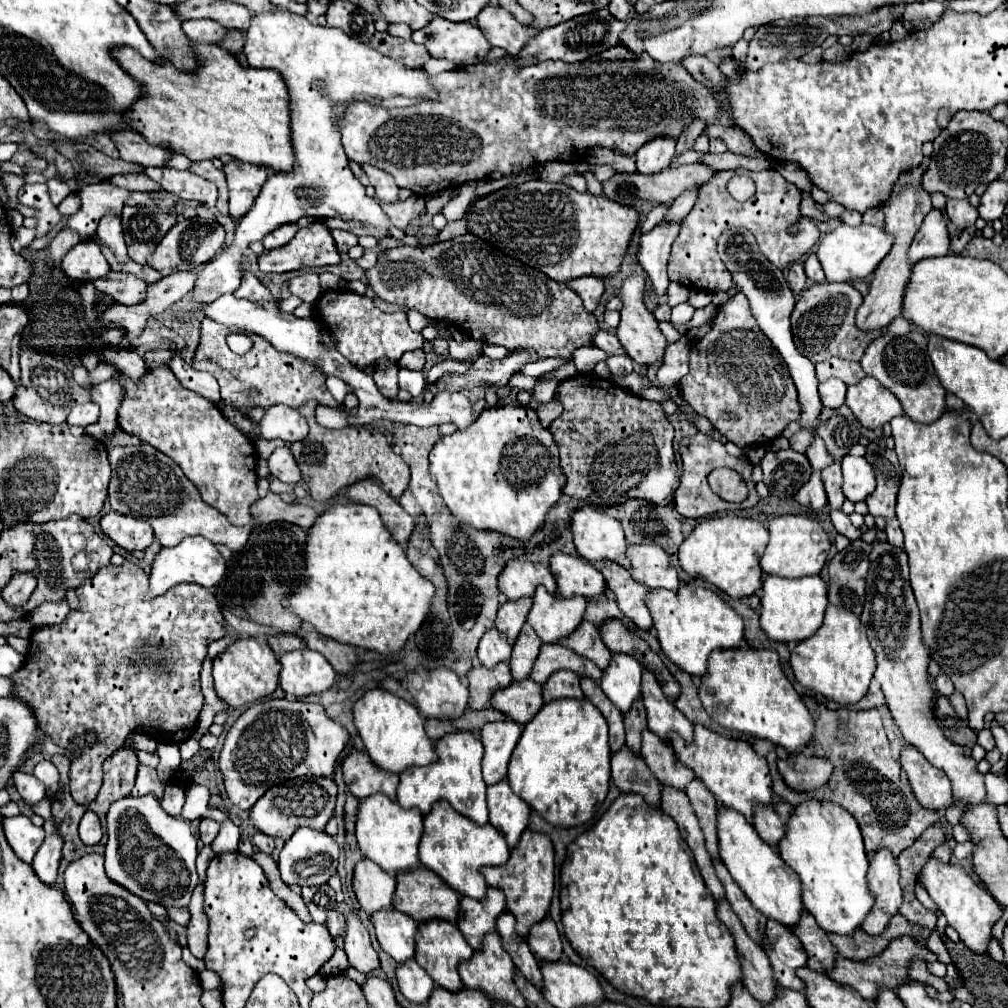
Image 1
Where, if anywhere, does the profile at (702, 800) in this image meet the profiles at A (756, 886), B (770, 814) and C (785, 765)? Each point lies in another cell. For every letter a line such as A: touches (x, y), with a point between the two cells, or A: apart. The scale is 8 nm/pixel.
A: touches (717, 833)
B: apart
C: apart

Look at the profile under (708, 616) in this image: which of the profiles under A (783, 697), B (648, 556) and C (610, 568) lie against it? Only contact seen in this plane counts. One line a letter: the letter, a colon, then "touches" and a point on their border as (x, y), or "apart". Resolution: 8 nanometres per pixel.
A: touches (719, 650)
B: touches (666, 589)
C: touches (648, 608)

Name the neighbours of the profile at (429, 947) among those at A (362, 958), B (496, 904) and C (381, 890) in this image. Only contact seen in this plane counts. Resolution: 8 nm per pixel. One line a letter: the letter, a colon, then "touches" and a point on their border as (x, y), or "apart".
A: apart
B: touches (464, 938)
C: apart

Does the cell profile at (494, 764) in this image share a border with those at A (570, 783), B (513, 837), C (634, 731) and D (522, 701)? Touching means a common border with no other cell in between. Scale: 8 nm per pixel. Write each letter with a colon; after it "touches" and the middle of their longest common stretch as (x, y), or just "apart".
A: touches (512, 752)
B: touches (498, 782)
C: apart
D: touches (515, 721)

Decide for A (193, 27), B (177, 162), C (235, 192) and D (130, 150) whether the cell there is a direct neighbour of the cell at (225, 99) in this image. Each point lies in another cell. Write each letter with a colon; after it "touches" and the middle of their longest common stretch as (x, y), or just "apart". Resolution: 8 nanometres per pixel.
A: touches (205, 43)
B: touches (183, 155)
C: touches (253, 164)
D: touches (150, 142)

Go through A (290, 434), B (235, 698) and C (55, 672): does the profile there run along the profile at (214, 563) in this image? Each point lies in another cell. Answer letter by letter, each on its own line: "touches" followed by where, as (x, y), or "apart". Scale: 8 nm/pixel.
A: apart
B: apart
C: touches (174, 585)

